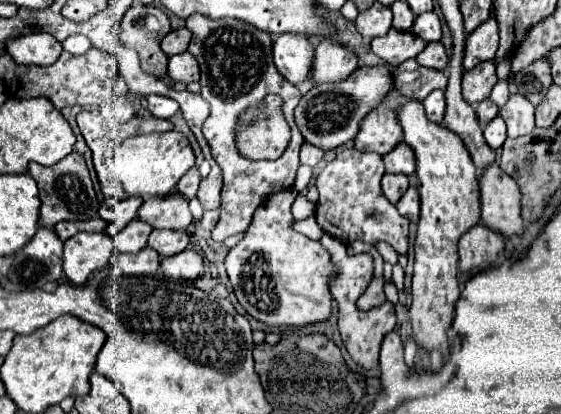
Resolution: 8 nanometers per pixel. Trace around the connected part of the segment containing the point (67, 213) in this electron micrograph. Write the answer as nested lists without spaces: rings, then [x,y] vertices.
[[[73,151],[65,159],[61,159],[53,167],[41,167],[39,163],[29,165],[29,175],[39,185],[39,199],[41,199],[41,225],[55,227],[59,221],[85,221],[97,217],[99,201],[93,191],[93,183],[89,177],[89,169],[81,153]]]

